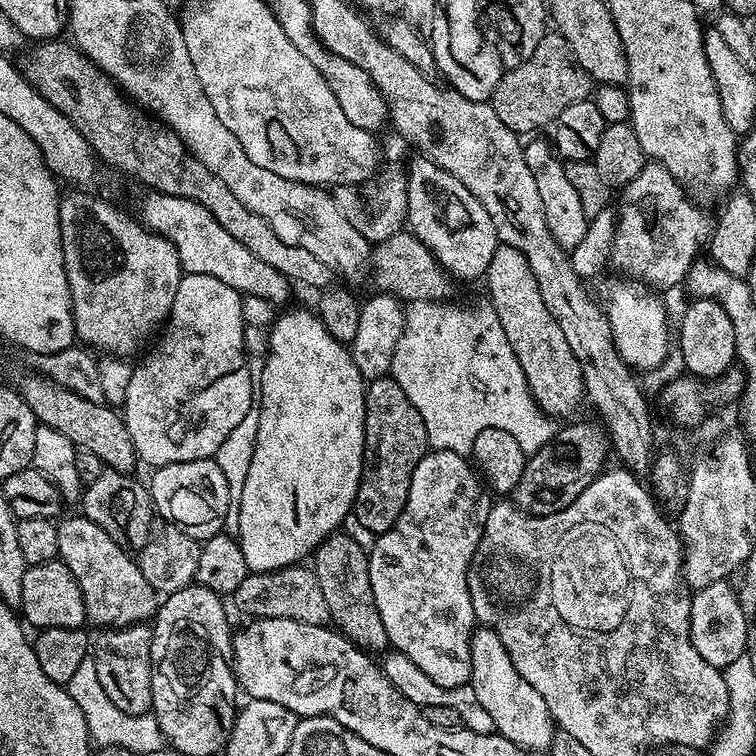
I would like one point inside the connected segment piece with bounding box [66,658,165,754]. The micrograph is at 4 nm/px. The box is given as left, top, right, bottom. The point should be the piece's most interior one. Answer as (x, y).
(108, 727)

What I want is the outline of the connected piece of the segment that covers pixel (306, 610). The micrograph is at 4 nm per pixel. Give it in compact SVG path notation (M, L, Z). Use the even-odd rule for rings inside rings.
M308 566L279 568L273 572L249 572L246 578L242 578L242 586L230 593L230 600L248 618L294 618L294 622L327 625L330 621L330 606L326 606L326 594L322 594L322 586L318 586L315 571L311 567L304 567Z

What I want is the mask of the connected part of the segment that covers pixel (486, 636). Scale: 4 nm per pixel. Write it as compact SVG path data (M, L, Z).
M477 627L472 634L470 646L470 662L472 663L472 679L470 681L474 694L478 694L478 702L482 702L490 718L494 718L494 726L499 735L514 742L519 748L528 749L529 753L544 752L552 744L554 721L542 694L514 670L514 662L510 662L510 654L506 654L506 646L489 628Z

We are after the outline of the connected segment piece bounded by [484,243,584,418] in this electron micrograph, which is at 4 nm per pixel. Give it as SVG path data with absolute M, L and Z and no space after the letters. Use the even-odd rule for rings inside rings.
M499 243L484 275L489 304L498 316L506 340L518 358L527 386L540 411L553 418L570 413L584 398L581 366L559 329L558 322L542 301L541 288L520 251Z

